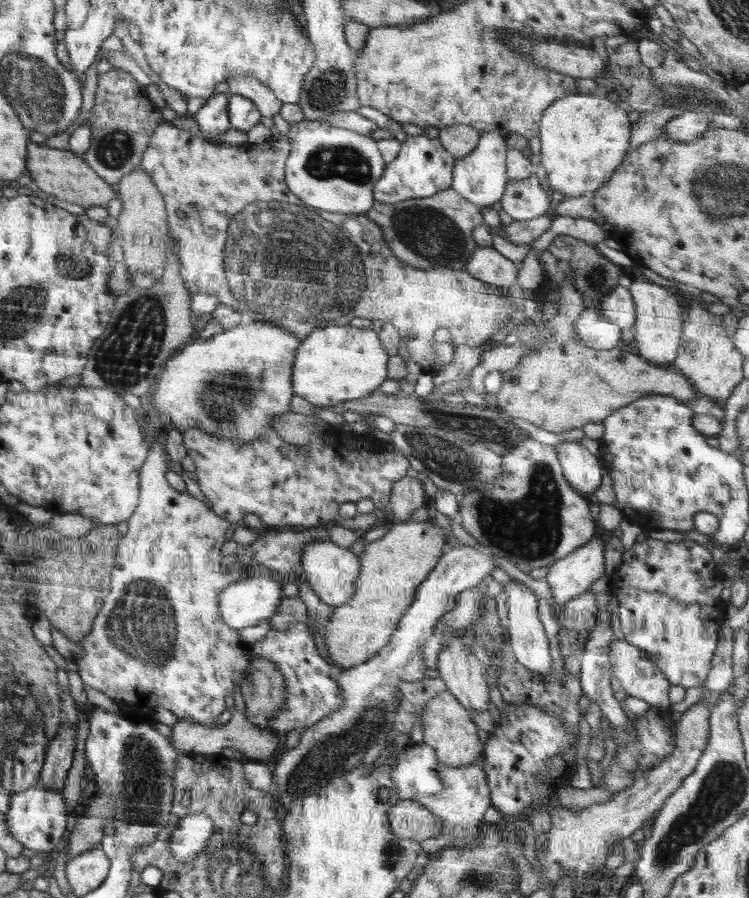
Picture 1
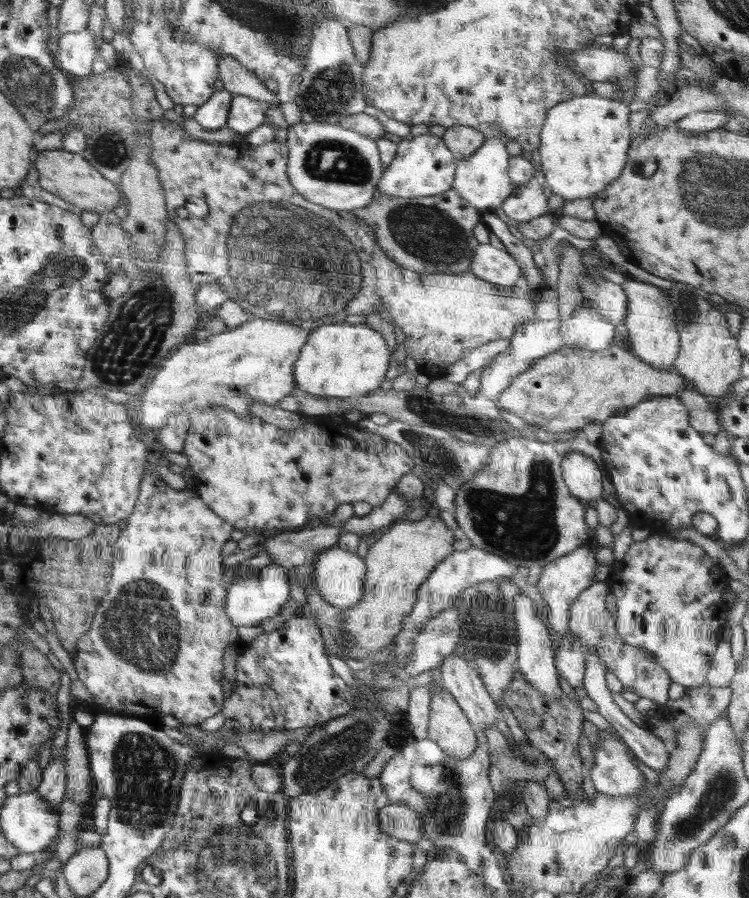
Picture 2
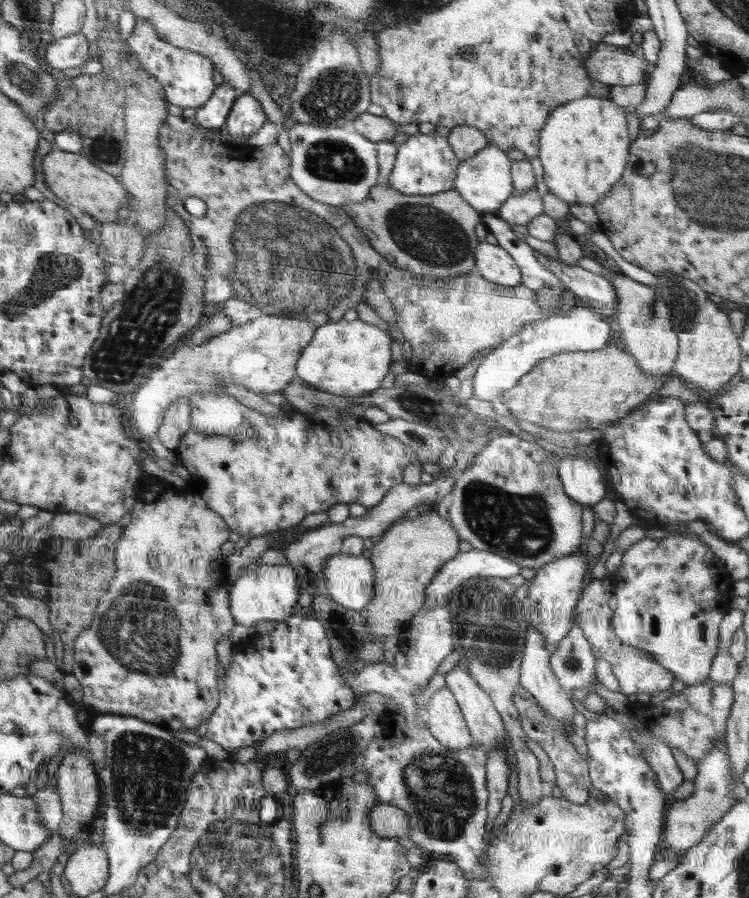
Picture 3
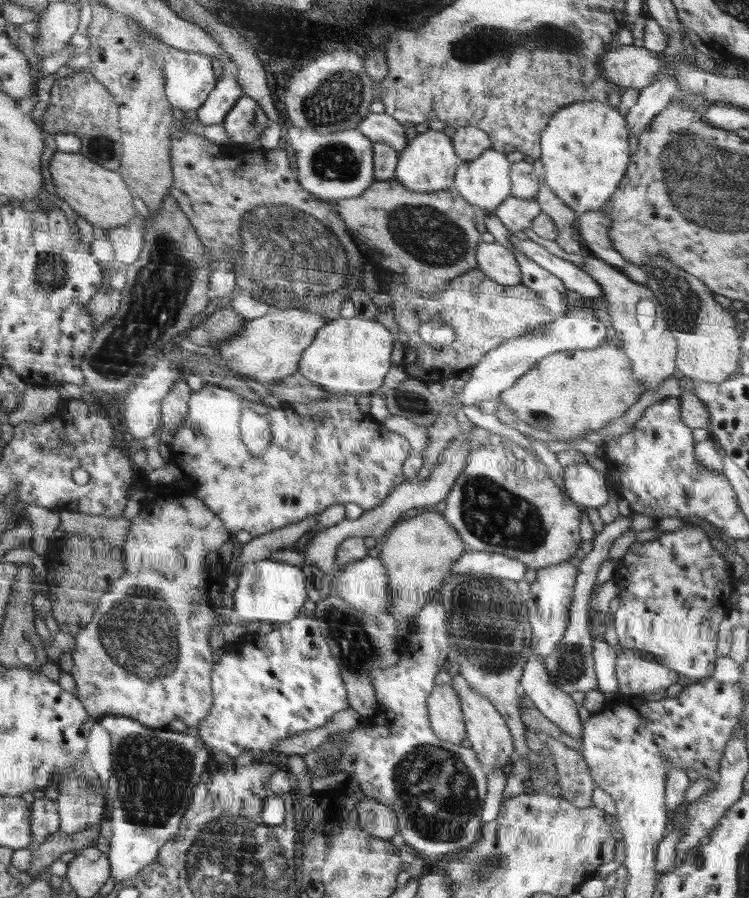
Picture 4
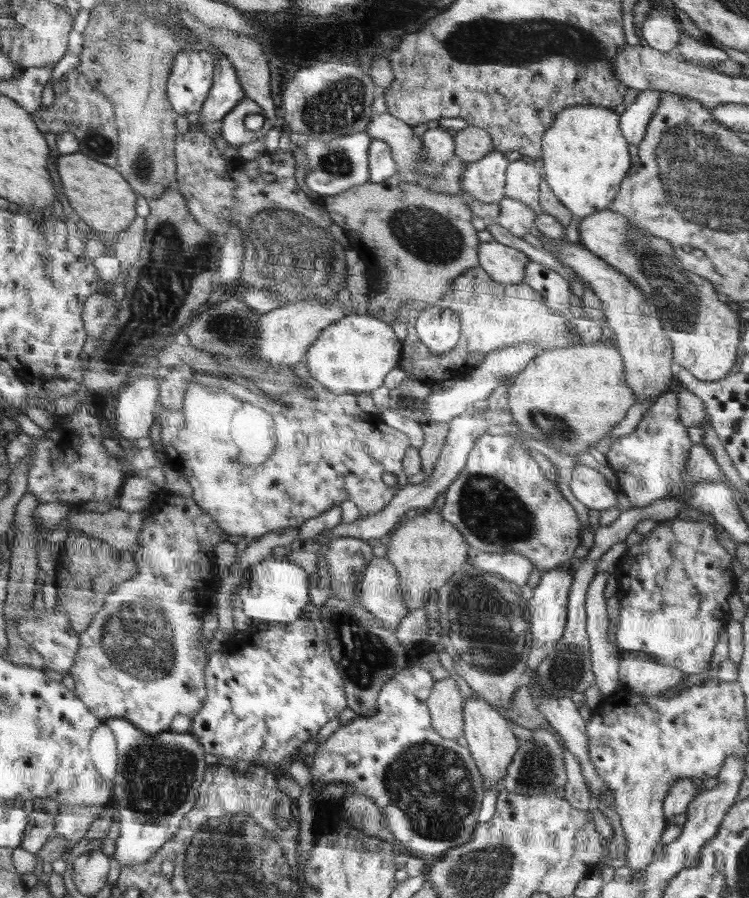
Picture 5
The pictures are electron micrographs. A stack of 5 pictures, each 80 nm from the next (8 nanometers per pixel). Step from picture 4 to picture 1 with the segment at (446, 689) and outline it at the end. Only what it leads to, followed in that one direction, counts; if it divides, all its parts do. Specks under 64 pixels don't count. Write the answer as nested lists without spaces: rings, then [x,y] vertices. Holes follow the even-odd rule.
[[[448,690],[430,699],[421,712],[423,742],[434,748],[438,767],[460,768],[472,765],[483,754],[483,745],[477,736],[478,727],[471,720],[469,712]]]

